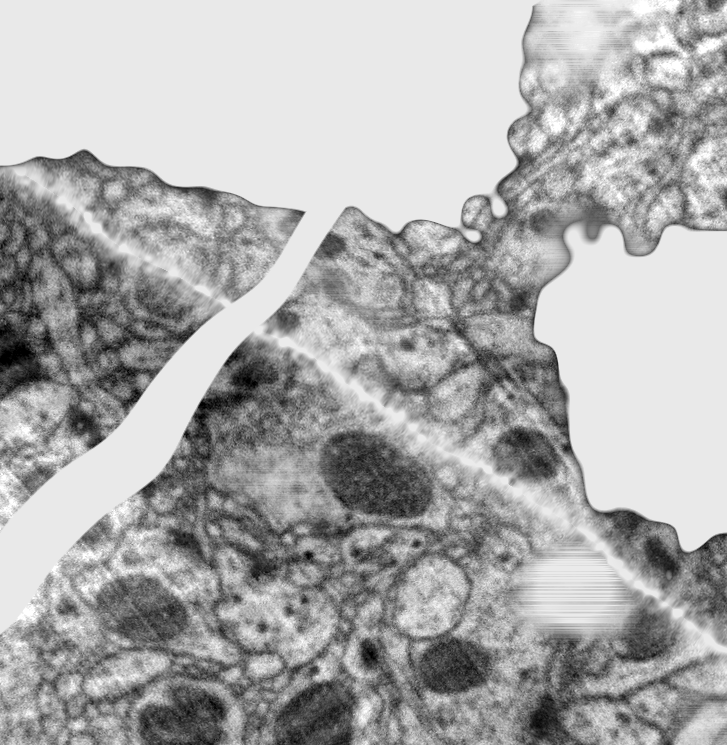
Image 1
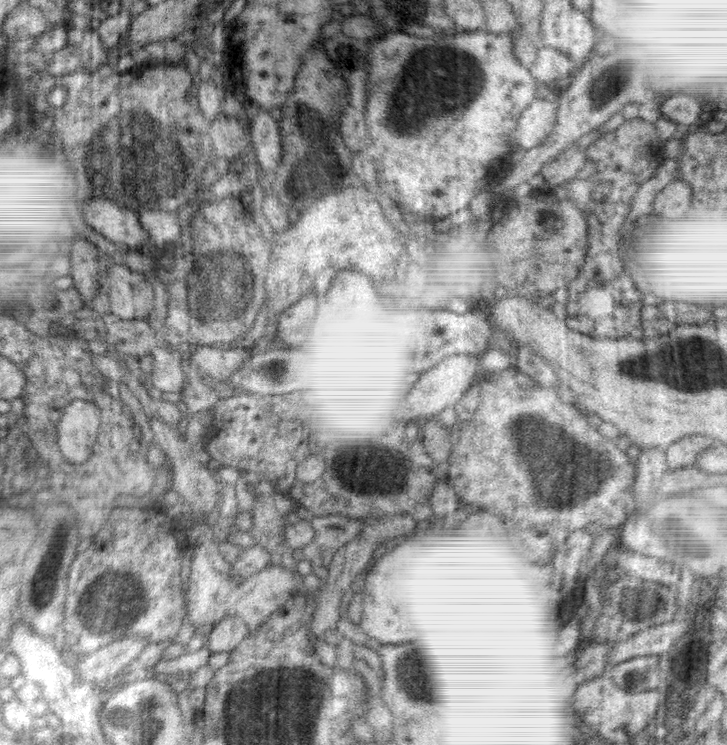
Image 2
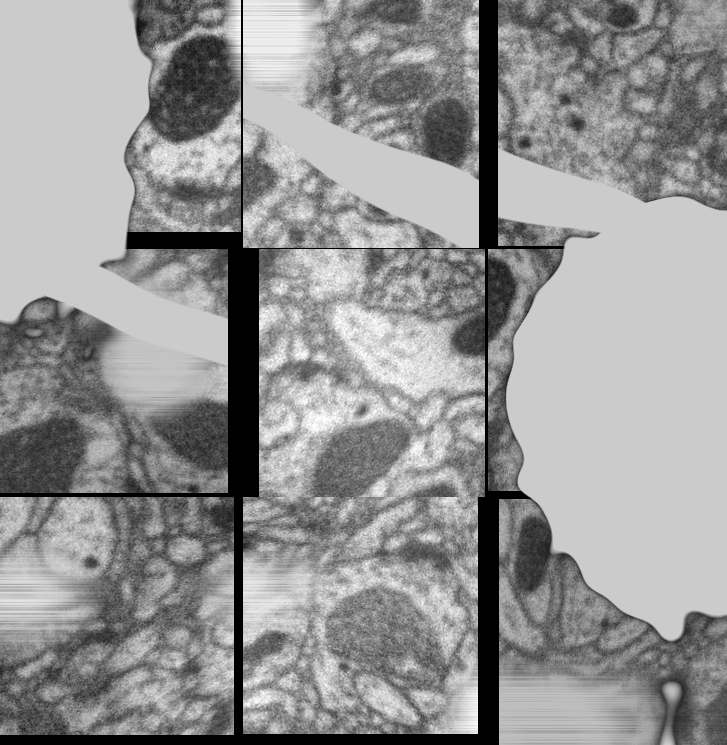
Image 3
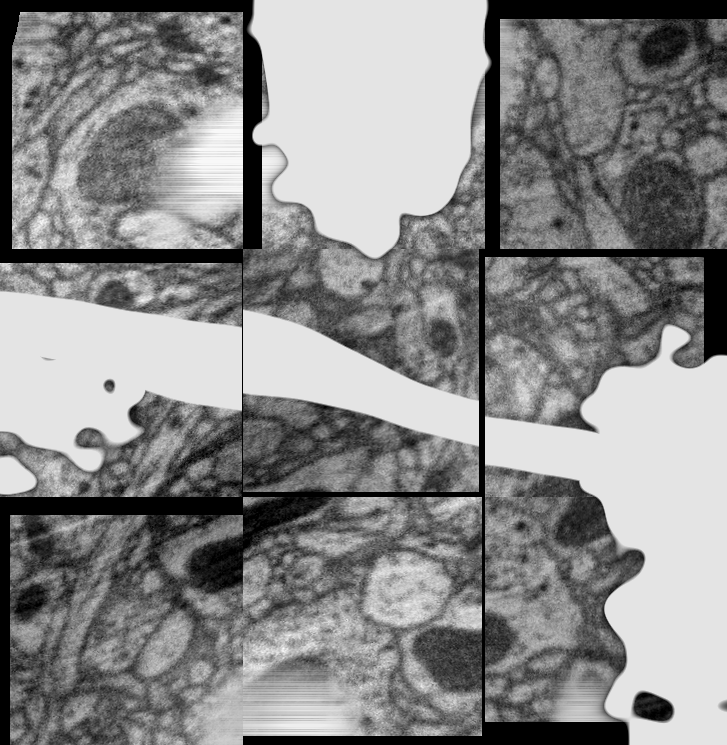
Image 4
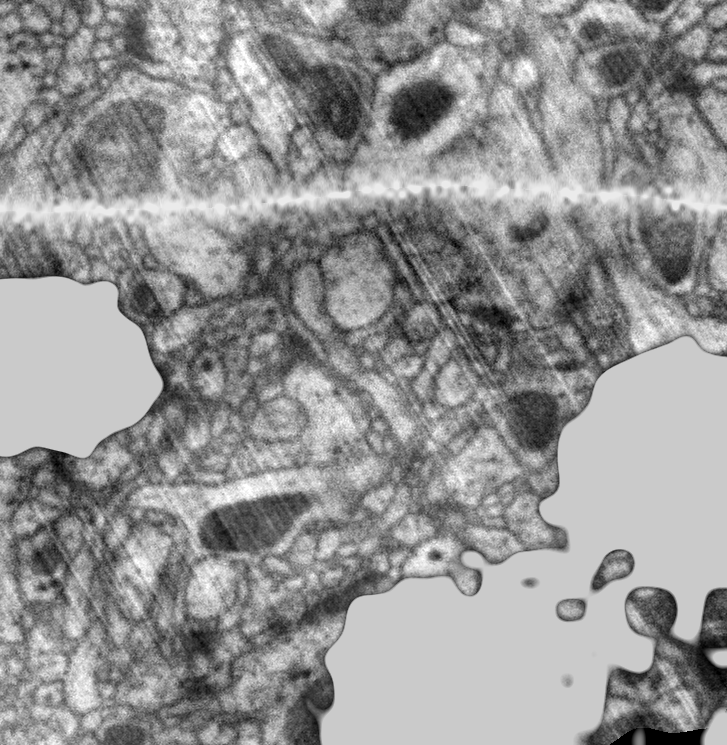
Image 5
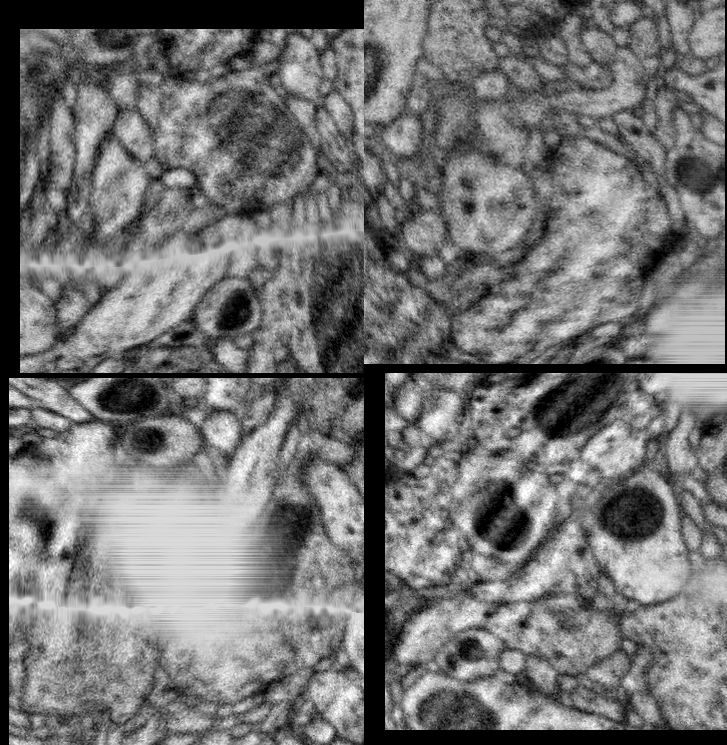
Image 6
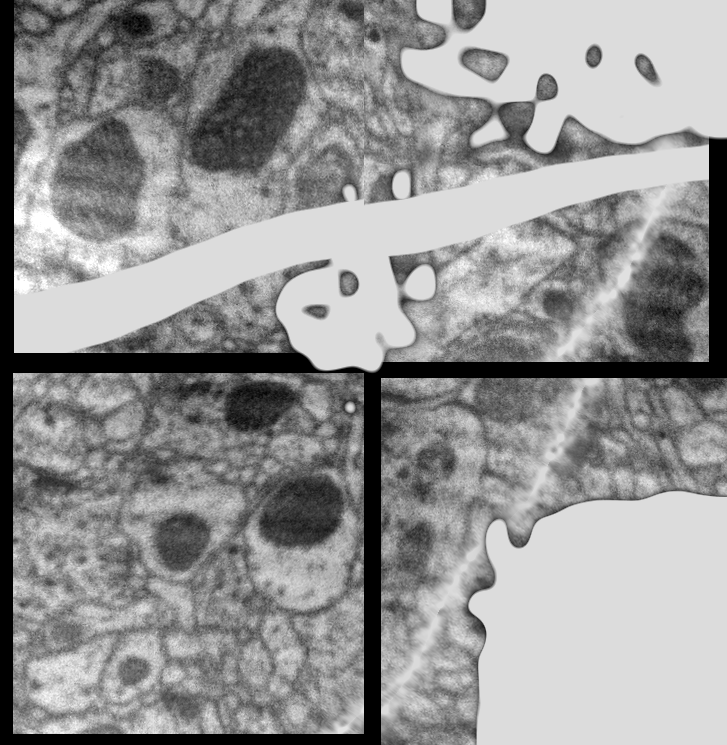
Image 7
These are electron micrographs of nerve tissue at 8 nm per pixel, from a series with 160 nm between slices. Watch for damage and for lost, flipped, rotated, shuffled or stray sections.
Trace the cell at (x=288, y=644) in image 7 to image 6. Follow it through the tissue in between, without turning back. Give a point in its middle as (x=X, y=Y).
(x=633, y=682)

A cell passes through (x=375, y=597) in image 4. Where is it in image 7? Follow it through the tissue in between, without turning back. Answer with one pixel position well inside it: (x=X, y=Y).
(x=303, y=544)

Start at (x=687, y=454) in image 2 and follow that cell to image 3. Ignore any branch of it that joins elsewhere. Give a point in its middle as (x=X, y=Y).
(x=477, y=404)

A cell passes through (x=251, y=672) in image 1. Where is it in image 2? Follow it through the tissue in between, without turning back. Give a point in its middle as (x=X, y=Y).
(x=225, y=637)

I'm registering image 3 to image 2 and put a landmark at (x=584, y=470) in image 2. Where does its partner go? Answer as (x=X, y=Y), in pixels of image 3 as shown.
(x=360, y=457)

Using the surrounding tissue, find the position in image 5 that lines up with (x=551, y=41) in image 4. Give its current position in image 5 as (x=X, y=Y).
(x=524, y=53)

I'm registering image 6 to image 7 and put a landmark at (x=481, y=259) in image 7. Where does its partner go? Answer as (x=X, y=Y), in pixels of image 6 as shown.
(x=120, y=293)

